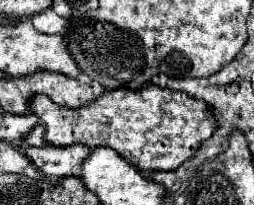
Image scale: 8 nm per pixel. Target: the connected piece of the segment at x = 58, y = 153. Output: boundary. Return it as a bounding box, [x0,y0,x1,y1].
[27,144,91,178]

